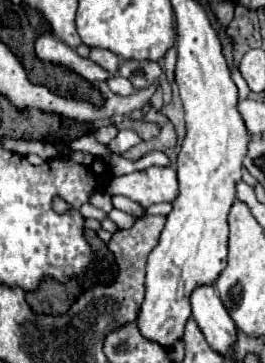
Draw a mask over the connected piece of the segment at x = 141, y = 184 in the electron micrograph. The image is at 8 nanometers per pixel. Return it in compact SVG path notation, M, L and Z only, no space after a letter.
M149 167L145 171L135 171L131 175L113 177L105 189L109 195L129 197L143 207L161 201L173 201L177 197L177 173L173 167Z

